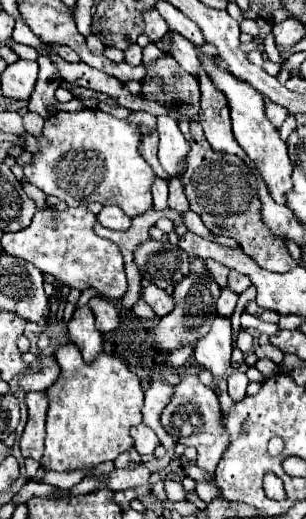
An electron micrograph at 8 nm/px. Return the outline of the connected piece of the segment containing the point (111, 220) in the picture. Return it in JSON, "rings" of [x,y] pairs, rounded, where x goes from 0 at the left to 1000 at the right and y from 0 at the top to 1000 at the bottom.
{"rings":[[[343,397],[330,412],[317,412],[317,428],[363,443],[415,443],[428,435],[428,420],[402,412],[389,397]]]}

